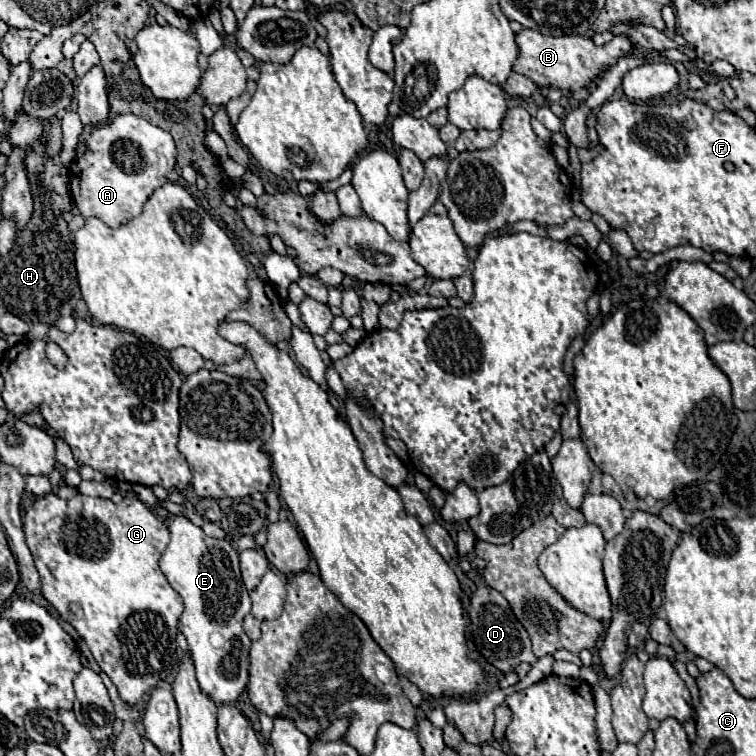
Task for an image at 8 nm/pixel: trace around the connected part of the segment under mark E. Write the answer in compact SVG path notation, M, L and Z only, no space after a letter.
M183 515L169 519L169 533L171 533L171 541L161 557L161 569L167 581L171 583L171 587L183 597L183 603L185 603L185 611L181 613L179 623L181 623L181 631L187 637L189 651L195 661L199 687L215 703L233 703L243 693L249 681L249 647L251 647L251 639L243 633L243 627L241 627L243 617L251 609L251 599L249 599L249 591L245 589L241 581L237 551L225 539L221 541L209 539L201 527L193 525Z

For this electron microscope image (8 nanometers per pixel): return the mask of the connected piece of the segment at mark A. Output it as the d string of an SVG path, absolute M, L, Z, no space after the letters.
M133 113L117 115L113 121L103 123L91 131L85 143L85 153L75 161L75 179L71 179L73 203L85 219L97 217L107 227L119 227L121 223L127 223L129 219L137 217L149 195L167 181L167 173L175 167L175 155L175 143L167 131L151 125L149 121Z

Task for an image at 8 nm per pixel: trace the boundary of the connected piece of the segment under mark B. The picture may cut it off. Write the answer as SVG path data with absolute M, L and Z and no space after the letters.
M523 29L515 35L519 55L513 63L513 71L527 75L539 87L557 87L561 91L581 91L605 65L613 65L619 57L631 53L631 39L625 35L613 37L611 43L597 47L591 39L579 35L545 37L539 31Z

